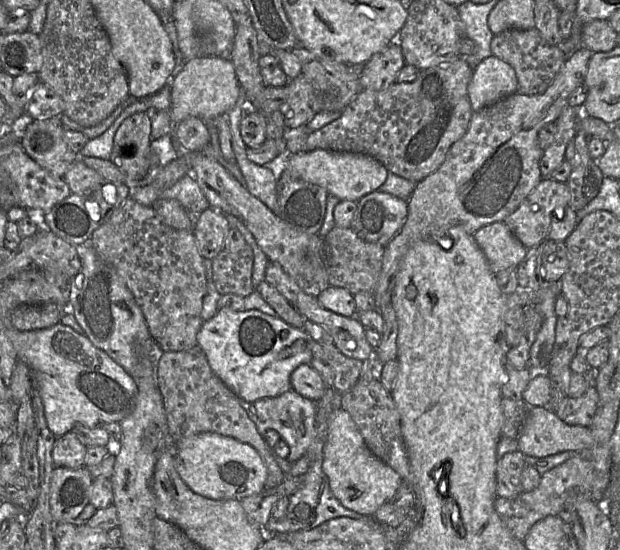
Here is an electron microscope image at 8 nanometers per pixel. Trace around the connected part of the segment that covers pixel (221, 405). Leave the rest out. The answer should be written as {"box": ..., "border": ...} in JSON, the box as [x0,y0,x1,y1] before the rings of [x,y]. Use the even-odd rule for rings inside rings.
{"box":[157,346,288,490],"border":[[[200,346],[162,352],[157,363],[157,384],[164,402],[169,432],[175,442],[206,432],[233,437],[251,445],[260,454],[268,472],[266,490],[275,490],[284,483],[288,473],[284,473],[279,467],[272,448],[242,408],[239,397],[212,371]]]}

